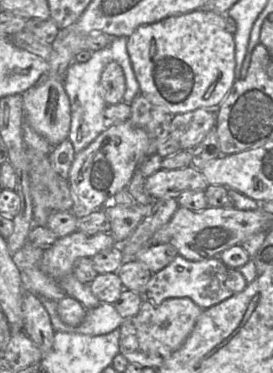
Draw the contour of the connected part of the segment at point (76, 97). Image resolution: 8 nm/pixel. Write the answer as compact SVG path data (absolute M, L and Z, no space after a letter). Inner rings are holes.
M114 37L109 46L93 52L88 62L78 63L73 61L66 71L64 89L69 98L71 110L68 140L73 145L75 155L84 150L106 129L103 124L103 112L108 105L102 96L100 79L102 71L108 63L116 62L123 69L126 79L126 91L123 102L130 105L140 93L139 84L127 52L127 38L128 37Z

